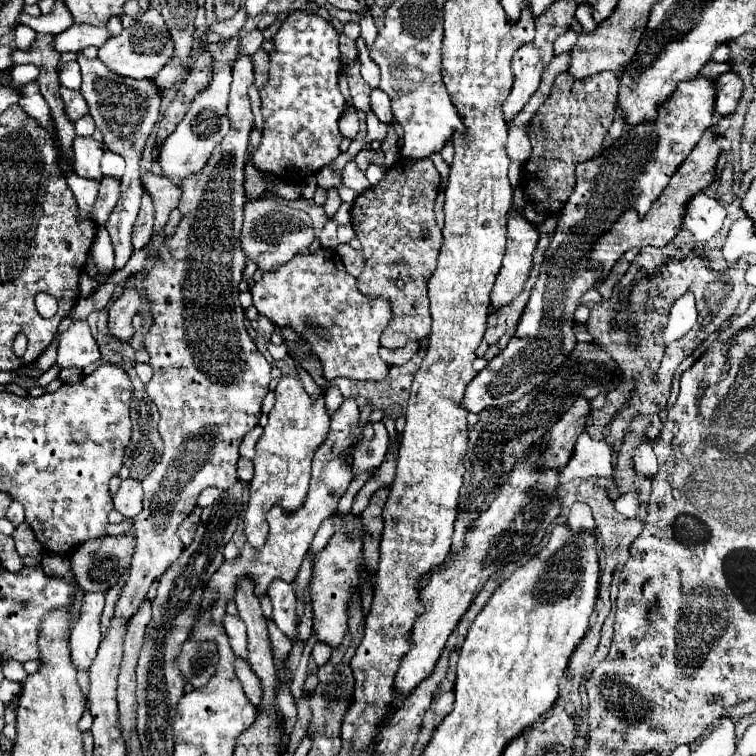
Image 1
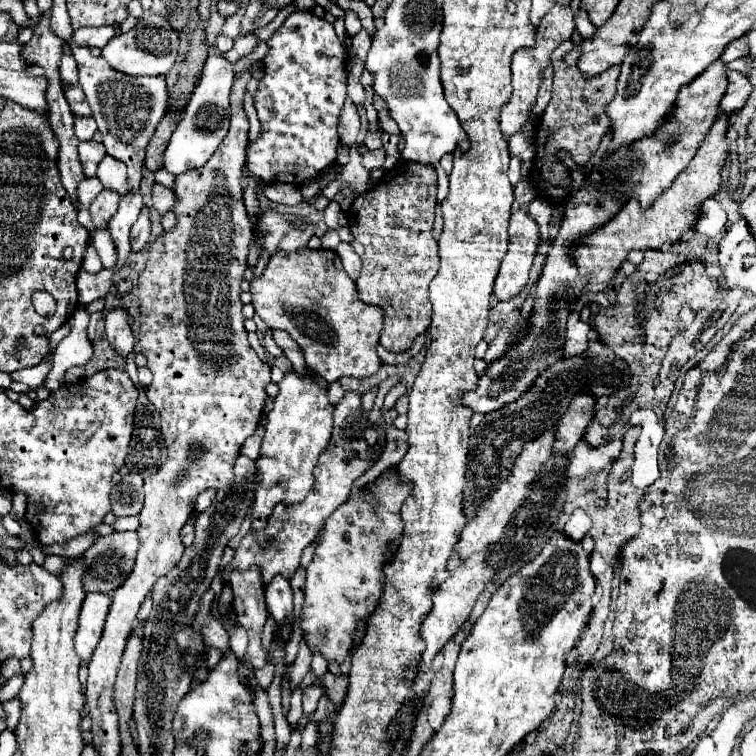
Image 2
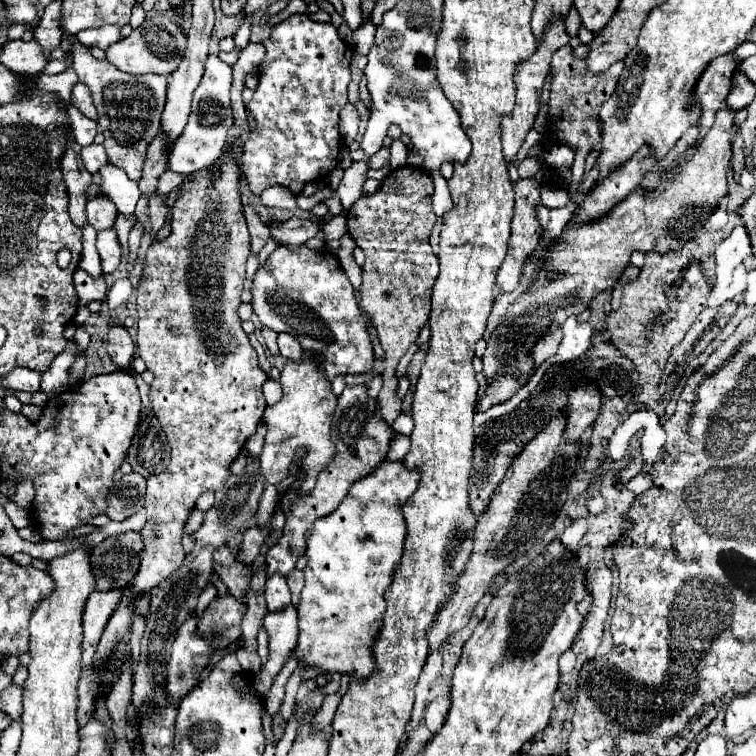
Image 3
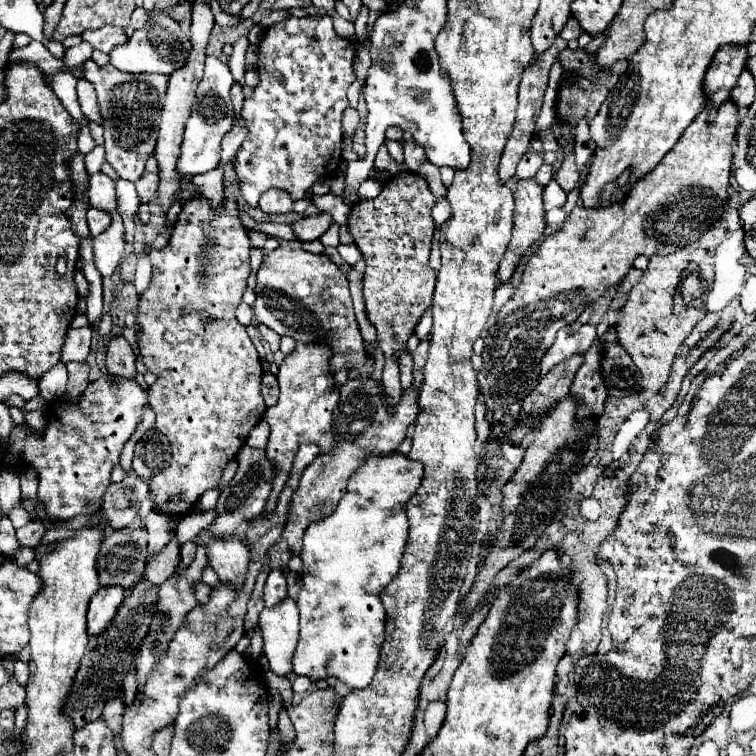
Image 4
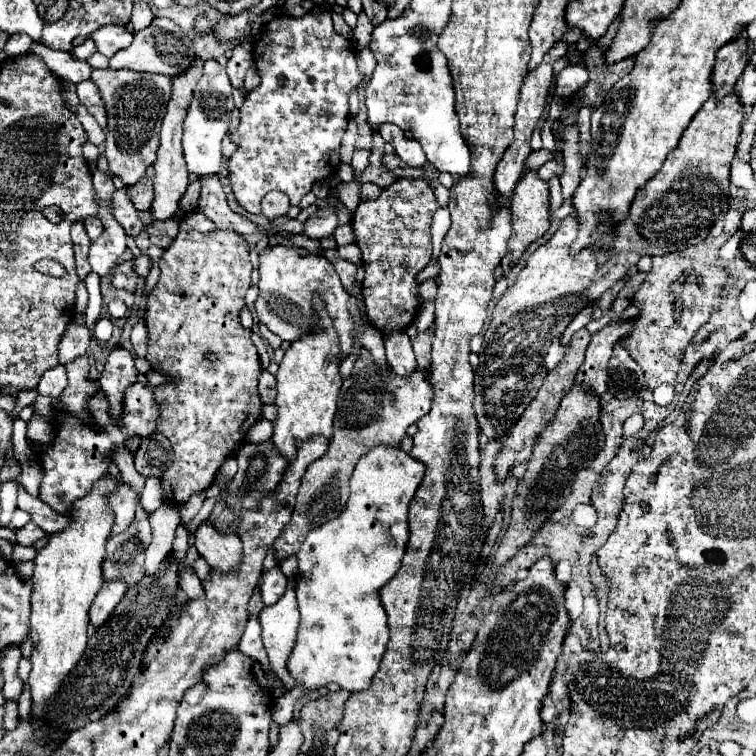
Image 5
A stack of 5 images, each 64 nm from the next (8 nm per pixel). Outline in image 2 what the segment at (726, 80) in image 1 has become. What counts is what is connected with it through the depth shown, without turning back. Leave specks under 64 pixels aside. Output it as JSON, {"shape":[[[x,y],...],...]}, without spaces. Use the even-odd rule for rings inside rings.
{"shape":[[[730,72],[730,76],[728,76],[728,92],[724,94],[720,108],[724,112],[728,112],[728,114],[744,108],[750,92],[752,92],[752,86],[750,86],[748,78],[746,76],[734,76],[734,72]]]}

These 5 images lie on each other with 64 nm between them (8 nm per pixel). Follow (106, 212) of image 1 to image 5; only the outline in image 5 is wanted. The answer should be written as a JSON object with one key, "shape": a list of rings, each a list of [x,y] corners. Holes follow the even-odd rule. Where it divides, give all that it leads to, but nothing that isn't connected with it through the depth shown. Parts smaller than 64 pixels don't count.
{"shape":[[[86,218],[84,220],[84,226],[86,226],[86,234],[88,234],[90,242],[94,242],[102,234],[102,230],[104,230],[100,218]]]}

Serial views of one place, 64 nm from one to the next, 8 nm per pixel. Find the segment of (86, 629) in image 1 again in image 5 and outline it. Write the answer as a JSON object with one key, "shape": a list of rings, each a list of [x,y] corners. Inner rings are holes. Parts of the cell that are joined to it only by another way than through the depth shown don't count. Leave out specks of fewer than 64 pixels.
{"shape":[[[108,580],[102,584],[102,590],[98,592],[96,600],[92,602],[90,608],[90,622],[92,626],[102,626],[106,622],[106,618],[110,616],[110,612],[116,608],[116,604],[124,598],[128,586],[122,580]]]}

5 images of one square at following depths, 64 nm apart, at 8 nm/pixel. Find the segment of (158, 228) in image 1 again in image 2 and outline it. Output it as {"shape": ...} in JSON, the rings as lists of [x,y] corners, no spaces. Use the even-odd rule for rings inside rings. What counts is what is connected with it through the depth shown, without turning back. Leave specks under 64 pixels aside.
{"shape":[[[154,184],[154,190],[152,190],[152,200],[154,200],[154,208],[160,216],[164,216],[166,212],[172,210],[174,206],[174,192],[170,188],[164,188],[160,184]]]}

